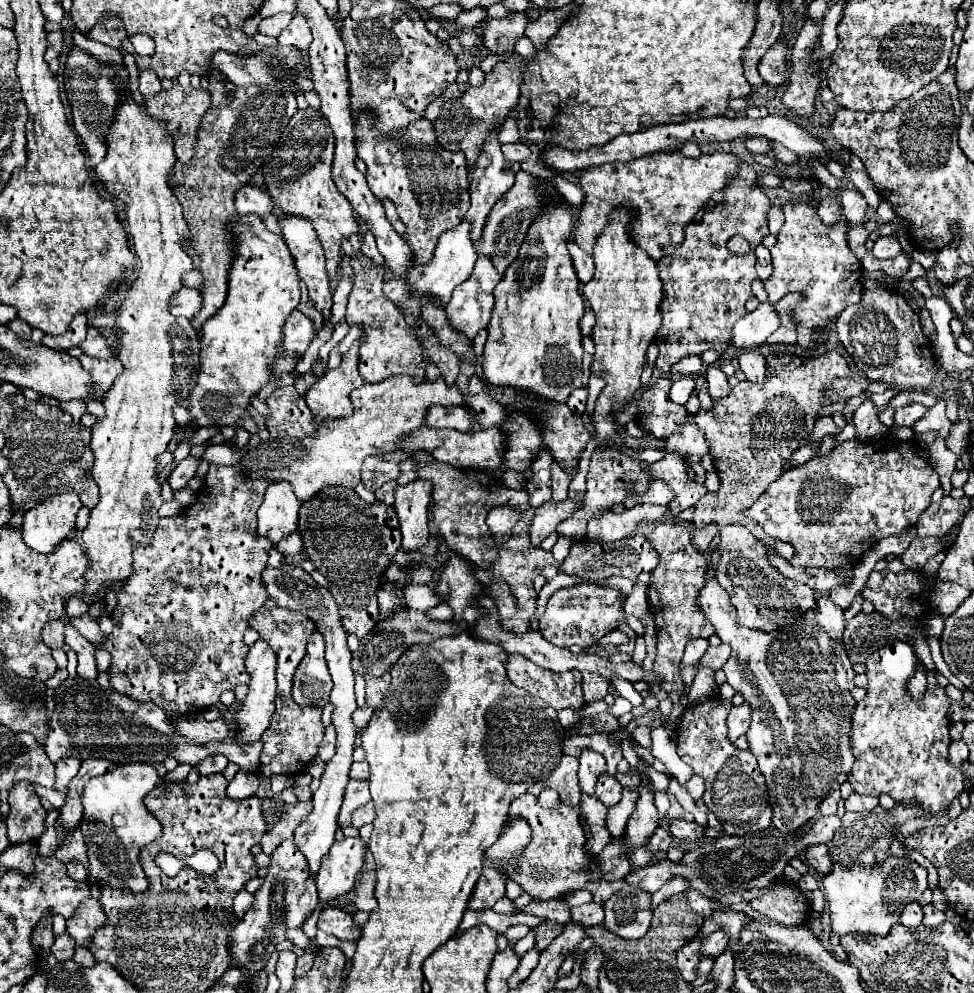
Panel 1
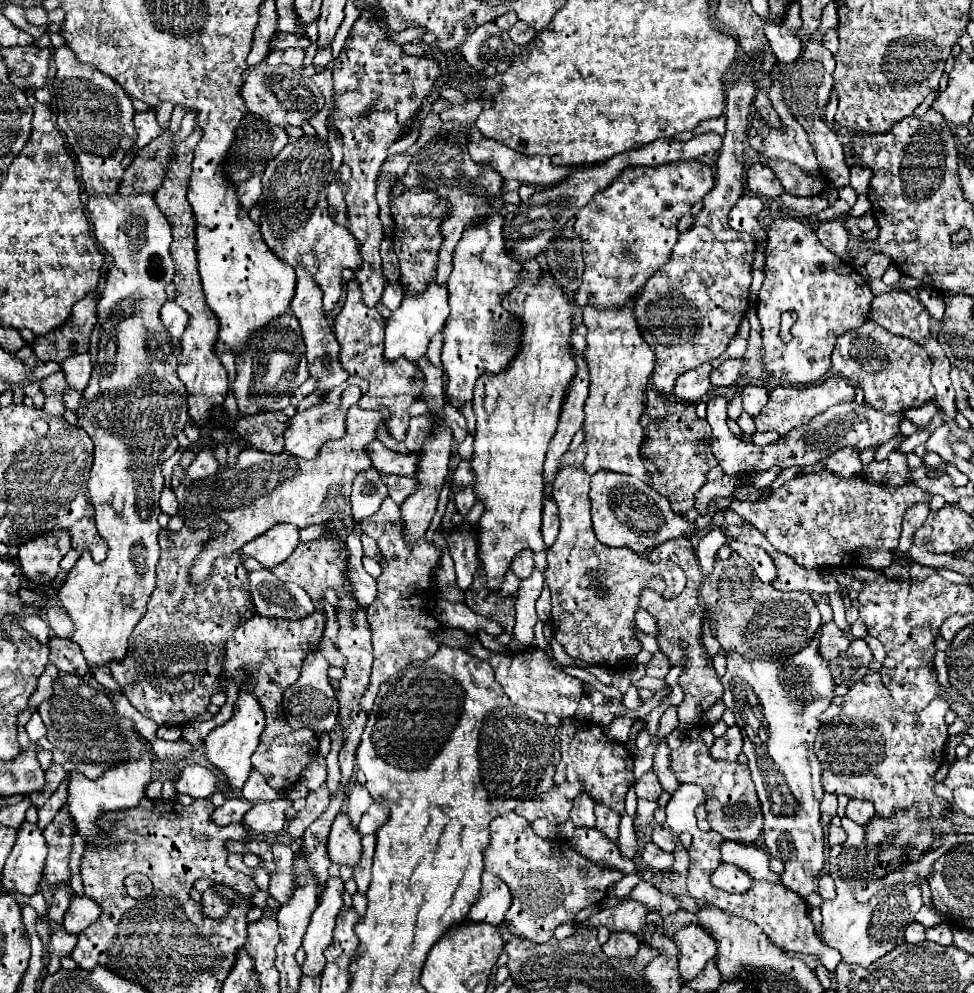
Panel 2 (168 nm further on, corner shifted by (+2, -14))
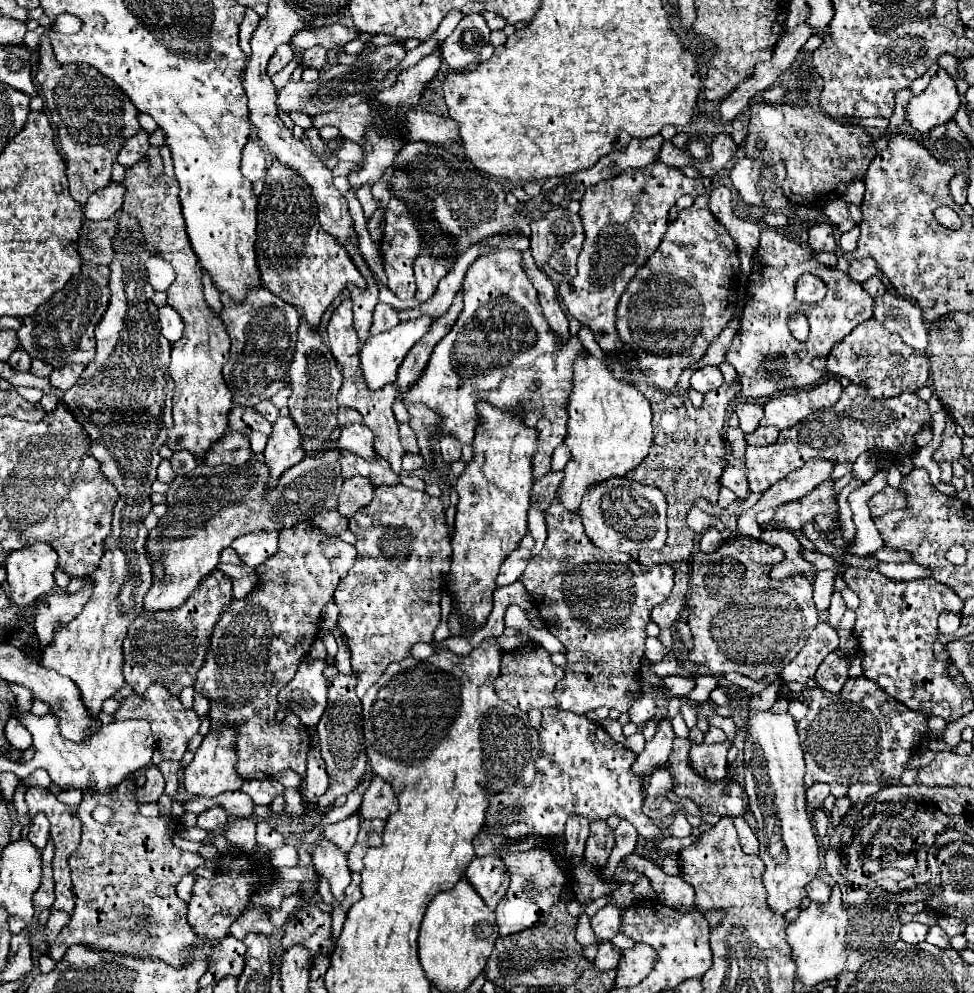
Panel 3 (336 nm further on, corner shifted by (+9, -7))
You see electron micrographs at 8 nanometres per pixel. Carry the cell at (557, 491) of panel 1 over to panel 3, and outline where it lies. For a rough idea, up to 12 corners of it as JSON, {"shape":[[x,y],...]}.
{"shape":[[531,507],[527,525],[539,551],[545,543],[545,513]]}

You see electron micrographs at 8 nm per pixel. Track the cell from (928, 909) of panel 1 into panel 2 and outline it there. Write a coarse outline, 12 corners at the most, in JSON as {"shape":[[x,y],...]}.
{"shape":[[946,922],[928,928],[926,938],[950,946],[952,942],[950,926]]}

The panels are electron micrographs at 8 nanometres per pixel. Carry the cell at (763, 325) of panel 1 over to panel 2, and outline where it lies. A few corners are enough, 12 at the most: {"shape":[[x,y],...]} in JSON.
{"shape":[[726,360],[710,372],[712,386],[732,386],[744,360]]}

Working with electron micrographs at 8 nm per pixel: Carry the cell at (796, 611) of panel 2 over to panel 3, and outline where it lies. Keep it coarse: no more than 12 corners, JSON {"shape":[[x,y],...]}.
{"shape":[[731,537],[691,561],[699,661],[779,675],[817,625],[781,549]]}

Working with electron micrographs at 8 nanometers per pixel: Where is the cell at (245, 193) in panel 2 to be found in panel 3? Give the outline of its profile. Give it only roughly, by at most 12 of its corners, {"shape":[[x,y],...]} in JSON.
{"shape":[[251,139],[243,149],[241,173],[251,183],[265,177],[263,147]]}

